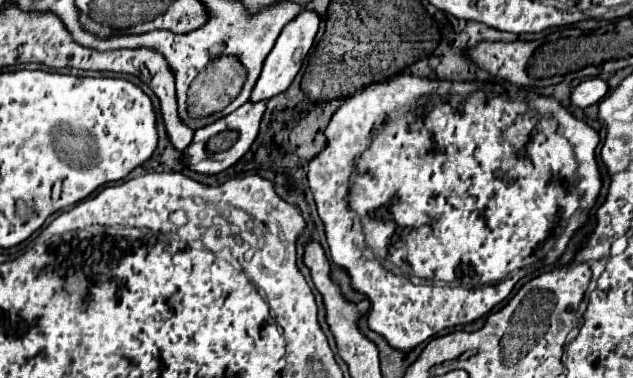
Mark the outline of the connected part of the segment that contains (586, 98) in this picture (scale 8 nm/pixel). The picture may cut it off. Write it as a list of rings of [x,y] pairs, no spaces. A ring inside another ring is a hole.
[[[588,79],[572,91],[572,103],[578,105],[578,107],[588,107],[588,105],[594,105],[594,103],[602,101],[608,95],[608,91],[610,91],[610,87],[608,87],[606,81]]]

